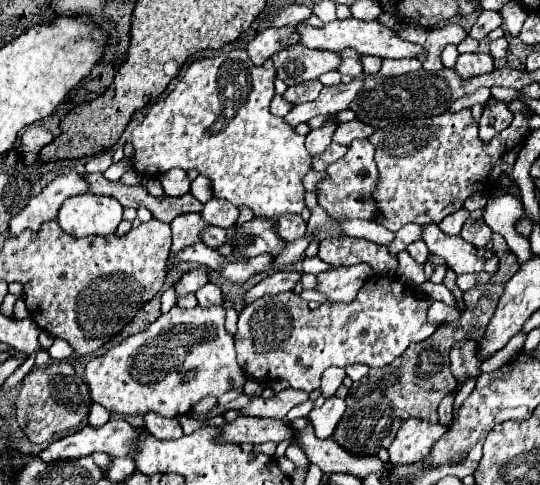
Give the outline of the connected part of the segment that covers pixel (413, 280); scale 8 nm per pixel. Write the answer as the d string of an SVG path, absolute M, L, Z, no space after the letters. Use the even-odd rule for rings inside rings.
M401 251L401 253L397 255L397 259L399 259L397 277L399 277L401 281L405 281L407 285L423 285L423 283L427 281L427 277L425 277L425 273L423 273L423 265L415 263L407 251Z

